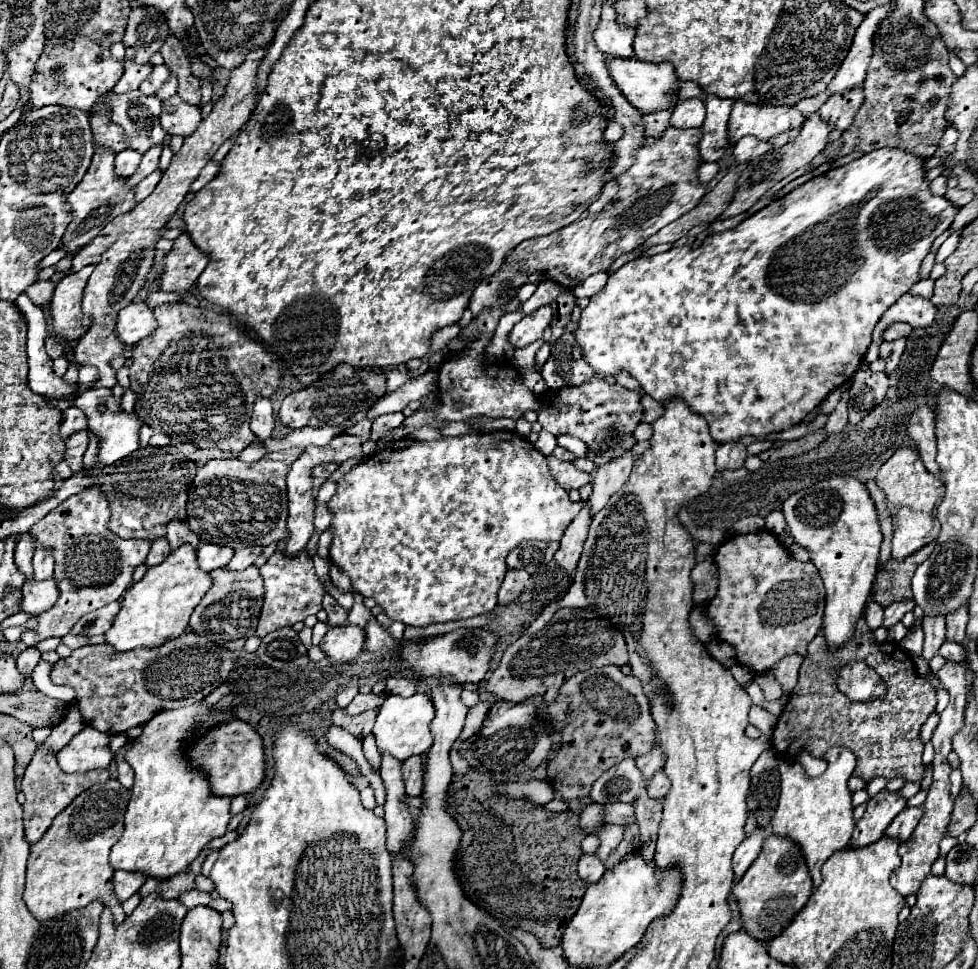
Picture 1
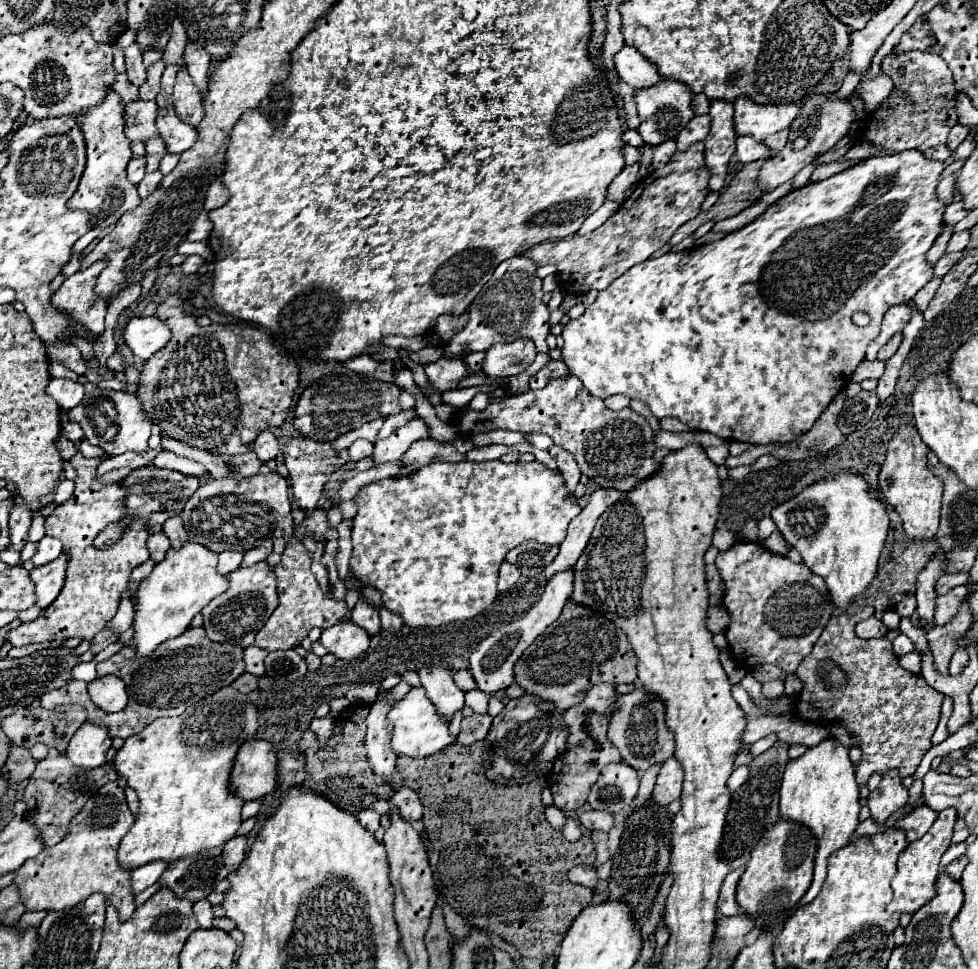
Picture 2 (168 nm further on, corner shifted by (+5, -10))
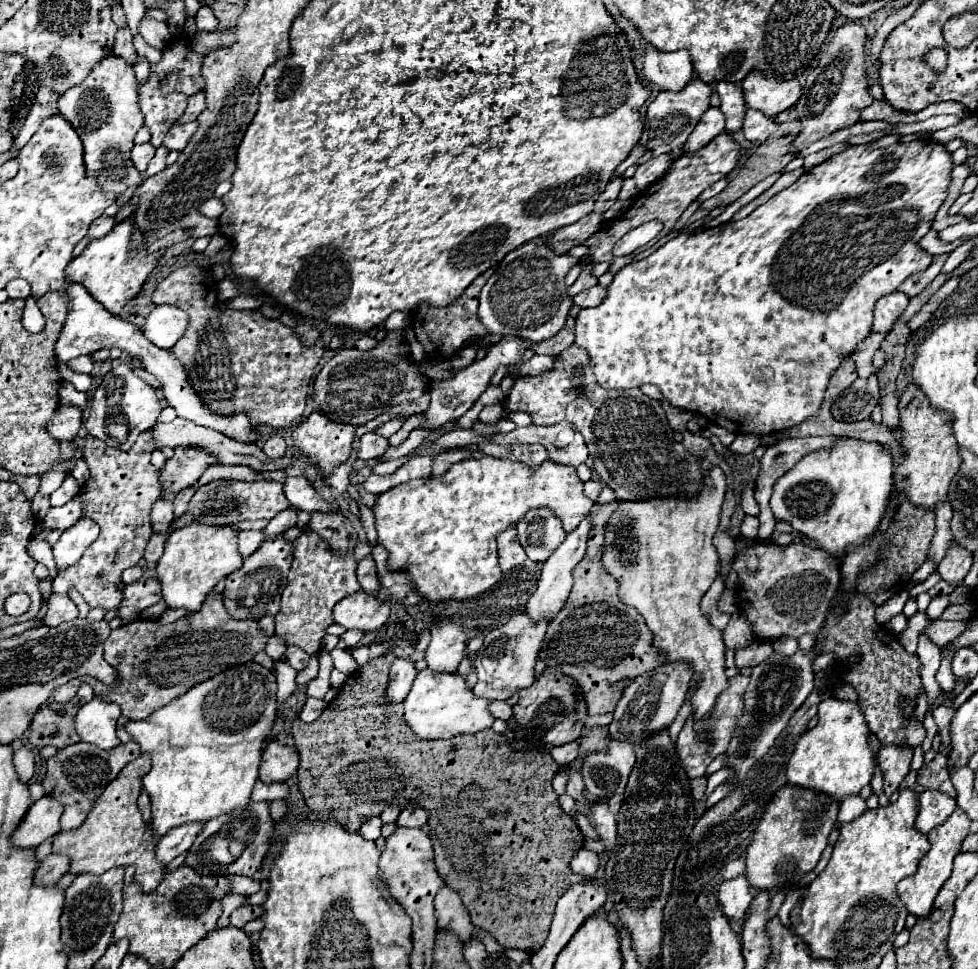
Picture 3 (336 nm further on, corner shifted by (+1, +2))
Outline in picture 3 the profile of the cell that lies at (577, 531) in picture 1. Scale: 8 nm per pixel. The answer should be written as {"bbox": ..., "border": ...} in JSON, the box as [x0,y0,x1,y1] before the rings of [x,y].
{"bbox":[474,613,548,699],"border":[[[516,613],[510,617],[508,623],[502,627],[496,627],[486,633],[484,645],[477,652],[477,659],[474,662],[477,683],[474,687],[476,697],[484,699],[508,699],[518,689],[530,687],[534,681],[534,663],[538,659],[538,649],[542,645],[542,637],[546,633],[548,621],[540,619],[534,621],[528,613]]]}

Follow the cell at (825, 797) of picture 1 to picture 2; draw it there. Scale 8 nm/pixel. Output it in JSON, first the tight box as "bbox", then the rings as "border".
{"bbox":[780,737,860,905],"border":[[[834,737],[824,739],[816,747],[806,749],[806,753],[794,761],[788,761],[782,787],[780,787],[780,817],[798,821],[812,829],[818,837],[818,853],[814,865],[814,881],[806,895],[798,901],[799,905],[806,905],[818,895],[824,879],[826,879],[826,865],[828,857],[850,843],[850,835],[858,825],[860,813],[860,791],[854,777],[854,765],[850,761],[850,745],[842,745]]]}

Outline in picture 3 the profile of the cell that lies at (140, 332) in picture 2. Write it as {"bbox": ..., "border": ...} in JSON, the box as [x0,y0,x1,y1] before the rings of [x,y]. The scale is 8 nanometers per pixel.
{"bbox":[142,305,188,349],"border":[[[158,305],[148,313],[146,323],[142,327],[142,335],[160,349],[170,349],[178,341],[178,337],[182,337],[186,321],[188,317],[186,313],[182,313],[182,309]]]}

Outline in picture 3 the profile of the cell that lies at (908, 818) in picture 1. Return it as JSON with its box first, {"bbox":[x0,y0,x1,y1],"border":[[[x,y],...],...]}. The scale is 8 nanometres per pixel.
{"bbox":[916,791,956,833],"border":[[[924,791],[918,799],[916,829],[920,833],[928,833],[936,825],[940,825],[954,809],[956,809],[954,797],[940,791]]]}

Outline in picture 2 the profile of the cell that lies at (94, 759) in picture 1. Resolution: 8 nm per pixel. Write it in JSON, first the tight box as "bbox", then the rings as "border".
{"bbox":[66,721,112,767],"border":[[[86,721],[70,739],[66,757],[78,767],[100,767],[106,763],[106,751],[110,745],[112,741],[106,733],[106,727]]]}

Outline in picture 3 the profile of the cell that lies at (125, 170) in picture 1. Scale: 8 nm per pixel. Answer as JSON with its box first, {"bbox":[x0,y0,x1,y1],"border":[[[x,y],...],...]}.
{"bbox":[132,143,156,173],"border":[[[150,143],[134,145],[134,149],[132,149],[132,163],[134,163],[134,167],[136,167],[140,173],[146,171],[150,159],[154,157],[154,151],[156,151],[156,149],[154,149]]]}

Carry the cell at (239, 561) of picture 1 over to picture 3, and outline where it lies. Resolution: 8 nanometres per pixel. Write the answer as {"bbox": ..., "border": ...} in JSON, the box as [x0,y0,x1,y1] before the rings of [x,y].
{"bbox":[264,509,298,537],"border":[[[286,509],[282,513],[278,513],[264,529],[264,537],[276,537],[276,535],[282,535],[286,529],[294,527],[296,525],[296,513],[298,509]]]}

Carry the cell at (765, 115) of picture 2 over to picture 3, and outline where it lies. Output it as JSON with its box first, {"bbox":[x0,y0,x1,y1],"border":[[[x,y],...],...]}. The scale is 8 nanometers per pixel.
{"bbox":[742,71,802,117],"border":[[[754,71],[742,81],[746,107],[762,111],[766,117],[776,117],[778,113],[796,105],[802,95],[802,87],[796,79],[792,81],[770,81],[762,73]]]}

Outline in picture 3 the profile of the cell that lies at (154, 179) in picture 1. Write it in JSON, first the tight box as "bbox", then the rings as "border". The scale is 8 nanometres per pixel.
{"bbox":[144,145,168,177],"border":[[[162,145],[162,147],[158,147],[156,149],[156,155],[154,155],[154,159],[150,161],[150,165],[148,165],[148,169],[144,171],[144,177],[150,177],[150,175],[158,175],[164,167],[166,167],[166,155],[168,155],[168,149]]]}

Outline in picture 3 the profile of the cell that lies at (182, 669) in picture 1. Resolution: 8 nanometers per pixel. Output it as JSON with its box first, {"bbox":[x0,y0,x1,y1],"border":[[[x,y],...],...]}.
{"bbox":[54,597,266,721],"border":[[[208,597],[202,609],[190,617],[182,617],[170,625],[158,625],[156,621],[136,619],[110,633],[104,642],[104,658],[120,673],[120,683],[106,687],[94,677],[78,677],[66,685],[54,689],[54,701],[66,703],[74,697],[82,681],[90,683],[94,693],[108,703],[116,703],[122,715],[130,721],[146,719],[156,709],[182,697],[194,685],[246,661],[262,651],[266,635],[260,631],[258,621],[234,621],[224,605],[222,597]]]}

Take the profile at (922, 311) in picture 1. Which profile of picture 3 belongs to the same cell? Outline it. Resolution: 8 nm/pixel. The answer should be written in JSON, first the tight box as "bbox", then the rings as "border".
{"bbox":[874,291,908,333],"border":[[[900,291],[884,295],[874,309],[874,333],[886,333],[892,329],[894,321],[898,319],[898,315],[906,309],[908,305],[908,297]]]}

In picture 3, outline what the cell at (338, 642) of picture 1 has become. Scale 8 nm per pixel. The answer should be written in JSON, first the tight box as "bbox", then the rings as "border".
{"bbox":[334,593,390,633],"border":[[[354,593],[354,597],[346,597],[346,601],[340,601],[334,611],[334,623],[346,627],[346,629],[358,629],[362,633],[380,629],[390,615],[390,605],[380,601],[378,597],[370,597],[364,593]]]}

